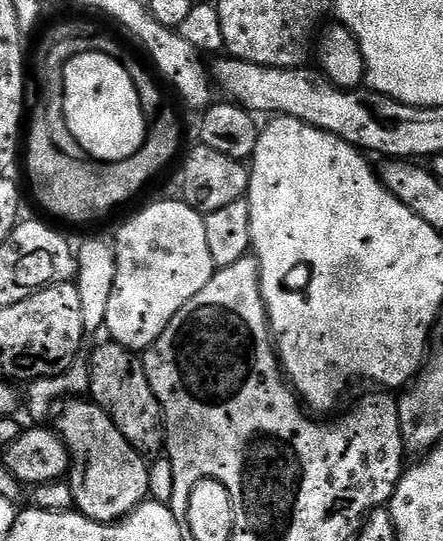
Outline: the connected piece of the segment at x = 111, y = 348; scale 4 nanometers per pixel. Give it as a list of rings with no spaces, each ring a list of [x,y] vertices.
[[[105,343],[88,357],[90,366],[89,396],[116,423],[116,431],[140,454],[154,455],[166,444],[166,418],[148,383],[145,364],[123,345]]]

